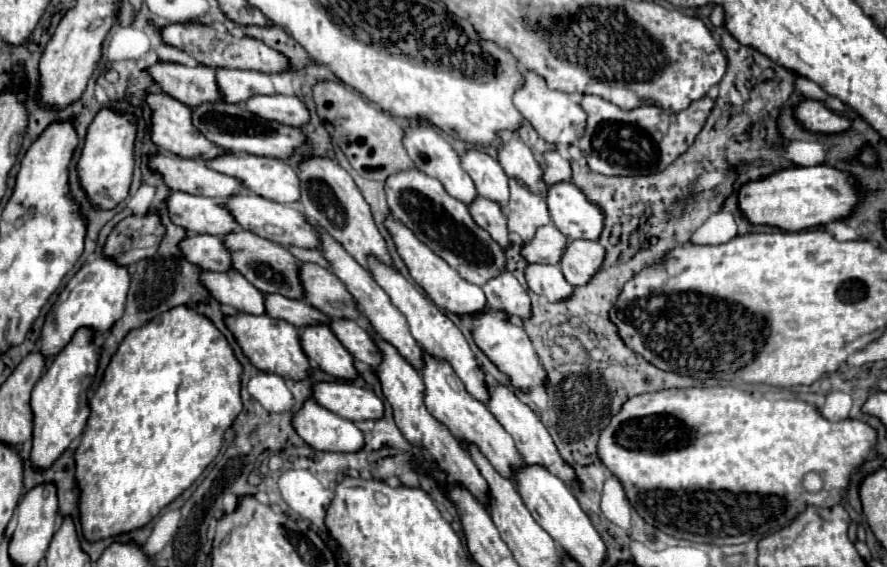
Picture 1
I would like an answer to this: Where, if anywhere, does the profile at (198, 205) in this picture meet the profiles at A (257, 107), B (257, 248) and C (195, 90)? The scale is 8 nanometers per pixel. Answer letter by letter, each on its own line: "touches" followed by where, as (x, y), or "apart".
A: apart
B: touches (230, 232)
C: apart

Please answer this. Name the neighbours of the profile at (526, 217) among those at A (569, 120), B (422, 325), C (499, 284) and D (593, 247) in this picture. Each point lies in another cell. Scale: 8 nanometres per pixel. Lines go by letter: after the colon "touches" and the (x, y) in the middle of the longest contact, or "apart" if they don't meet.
A: apart
B: apart
C: apart
D: apart

